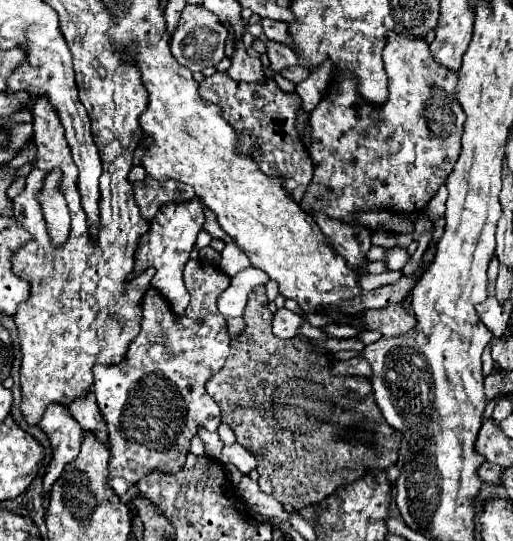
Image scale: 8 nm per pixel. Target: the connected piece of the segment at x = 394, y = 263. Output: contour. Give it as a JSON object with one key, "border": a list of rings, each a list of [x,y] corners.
{"border":[[[395,247],[395,249],[389,249],[389,253],[387,253],[387,261],[385,261],[385,263],[387,263],[387,267],[389,267],[391,271],[399,271],[407,261],[409,261],[407,251]]]}

